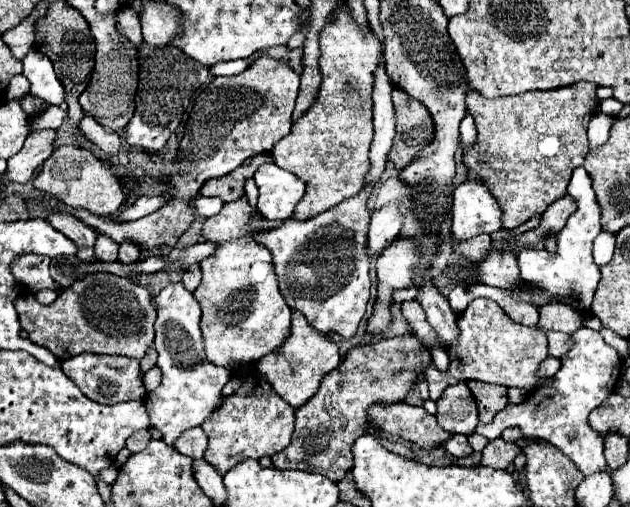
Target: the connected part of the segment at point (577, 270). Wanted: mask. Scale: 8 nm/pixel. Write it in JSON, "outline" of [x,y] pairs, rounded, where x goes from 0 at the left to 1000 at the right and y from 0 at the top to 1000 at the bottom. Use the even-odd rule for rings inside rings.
{"outline":[[[925,327],[910,335],[910,351],[900,367],[900,383],[913,391],[916,418],[903,426],[897,450],[884,462],[884,497],[868,497],[856,489],[837,489],[824,497],[824,533],[827,548],[833,556],[833,572],[811,576],[824,592],[846,596],[852,607],[871,596],[894,596],[910,604],[919,615],[932,615],[938,607],[938,592],[944,580],[944,568],[951,560],[951,525],[944,525],[938,505],[938,485],[944,465],[957,454],[954,450],[954,410],[948,402],[944,379],[938,371],[938,351]]]}

